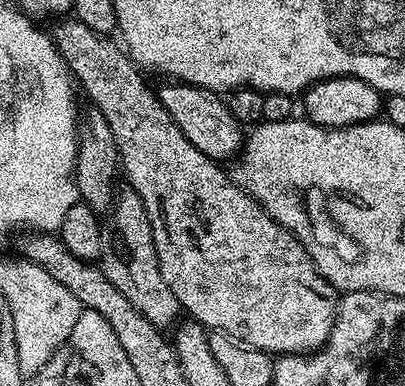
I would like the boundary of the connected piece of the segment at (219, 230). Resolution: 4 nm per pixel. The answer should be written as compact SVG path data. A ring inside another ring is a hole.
M74 16L64 17L53 29L53 41L55 47L58 48L59 54L63 57L67 64L68 70L71 71L74 81L78 83L85 93L91 97L90 105L101 112L101 116L105 116L105 124L109 124L109 128L113 132L113 140L117 140L117 152L119 153L119 165L122 173L127 174L126 185L130 189L136 190L141 196L141 200L145 204L145 212L151 221L153 228L153 240L157 248L157 260L161 268L161 276L165 276L165 284L169 284L169 288L177 296L180 307L184 311L187 310L192 319L198 322L200 326L211 332L220 334L228 334L229 337L235 339L236 342L251 346L255 350L265 350L272 356L282 356L285 354L305 354L313 350L318 350L320 346L324 346L327 342L329 332L335 323L335 312L337 309L337 291L331 283L326 282L319 275L319 270L315 266L315 261L307 255L307 247L303 246L295 235L290 234L281 224L277 224L265 213L259 201L251 197L248 191L242 186L236 184L225 171L219 167L220 163L209 157L207 154L201 153L198 148L193 145L188 138L181 132L181 128L177 128L177 124L173 120L173 116L169 116L169 112L161 104L158 93L154 89L147 87L144 71L140 70L134 62L131 61L131 55L114 37L106 34L98 34L93 32L93 28L85 28L85 24L81 24Z

